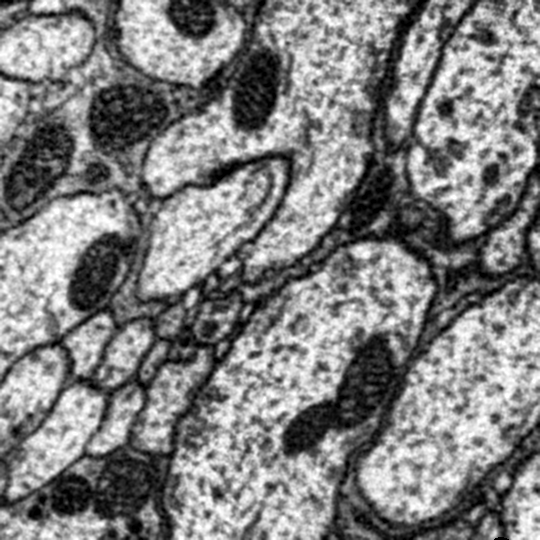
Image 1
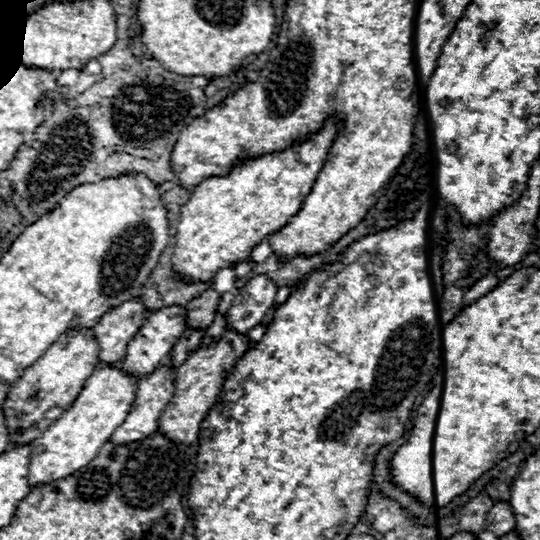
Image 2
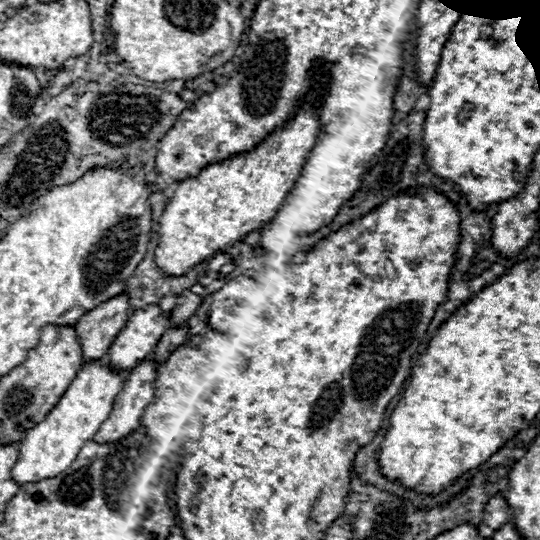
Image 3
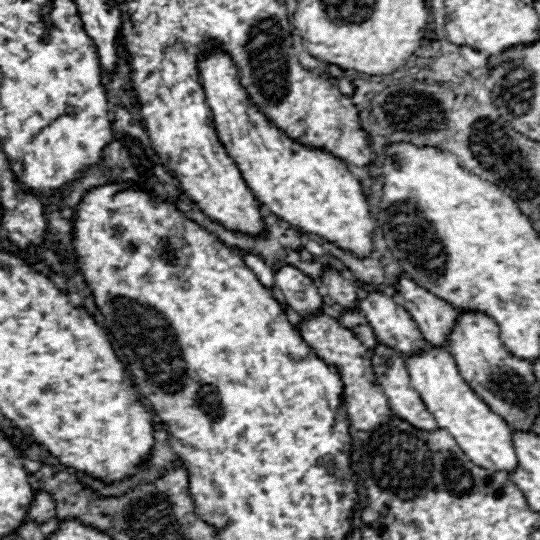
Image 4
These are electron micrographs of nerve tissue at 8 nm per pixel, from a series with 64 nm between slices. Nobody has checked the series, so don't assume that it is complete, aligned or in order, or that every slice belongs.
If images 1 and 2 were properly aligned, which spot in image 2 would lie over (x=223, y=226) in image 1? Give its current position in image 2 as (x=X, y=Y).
(x=246, y=222)

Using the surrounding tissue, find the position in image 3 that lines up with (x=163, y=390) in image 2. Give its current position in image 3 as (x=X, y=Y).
(x=138, y=398)

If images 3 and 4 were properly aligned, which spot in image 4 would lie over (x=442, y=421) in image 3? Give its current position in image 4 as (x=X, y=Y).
(x=99, y=425)

